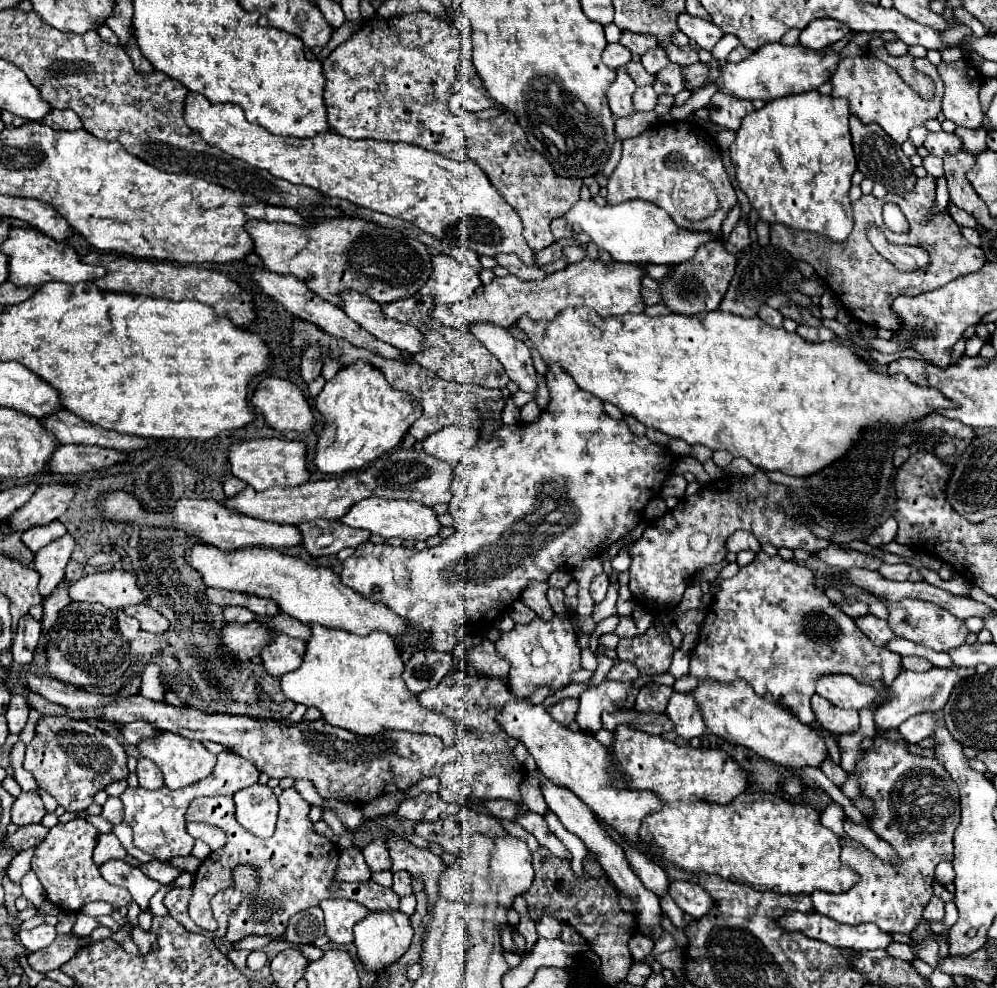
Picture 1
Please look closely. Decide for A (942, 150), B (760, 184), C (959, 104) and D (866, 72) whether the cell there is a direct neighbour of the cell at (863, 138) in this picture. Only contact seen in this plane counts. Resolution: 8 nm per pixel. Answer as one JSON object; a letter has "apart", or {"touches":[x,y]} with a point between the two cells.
{"A":"apart","B":{"touches":[851,142]},"C":"apart","D":{"touches":[876,124]}}

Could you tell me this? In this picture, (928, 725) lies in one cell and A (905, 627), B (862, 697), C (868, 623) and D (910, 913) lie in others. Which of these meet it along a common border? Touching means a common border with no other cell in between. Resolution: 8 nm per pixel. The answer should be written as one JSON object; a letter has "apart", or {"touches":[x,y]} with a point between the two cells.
{"A":"apart","B":"apart","C":"apart","D":{"touches":[903,736]}}

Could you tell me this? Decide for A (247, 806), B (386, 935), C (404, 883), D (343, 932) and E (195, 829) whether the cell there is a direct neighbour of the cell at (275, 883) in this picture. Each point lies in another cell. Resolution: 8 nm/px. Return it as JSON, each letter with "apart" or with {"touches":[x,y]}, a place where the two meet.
{"A":{"touches":[251,832]},"B":{"touches":[384,911]},"C":{"touches":[395,892]},"D":{"touches":[345,898]},"E":{"touches":[213,827]}}

